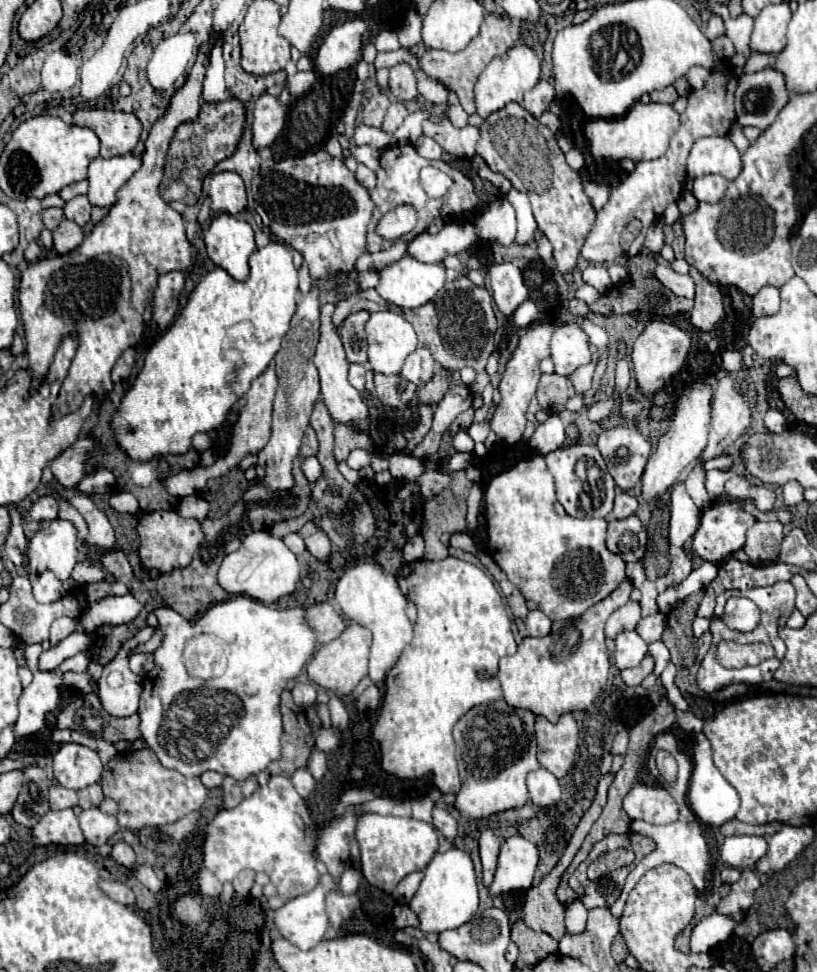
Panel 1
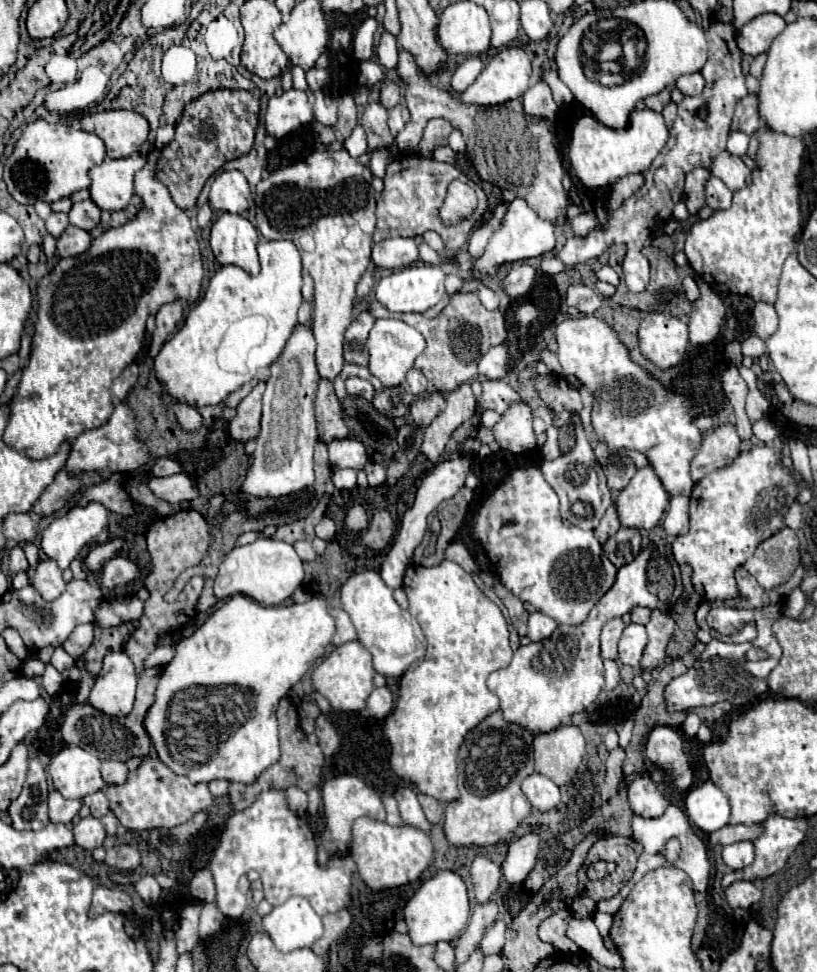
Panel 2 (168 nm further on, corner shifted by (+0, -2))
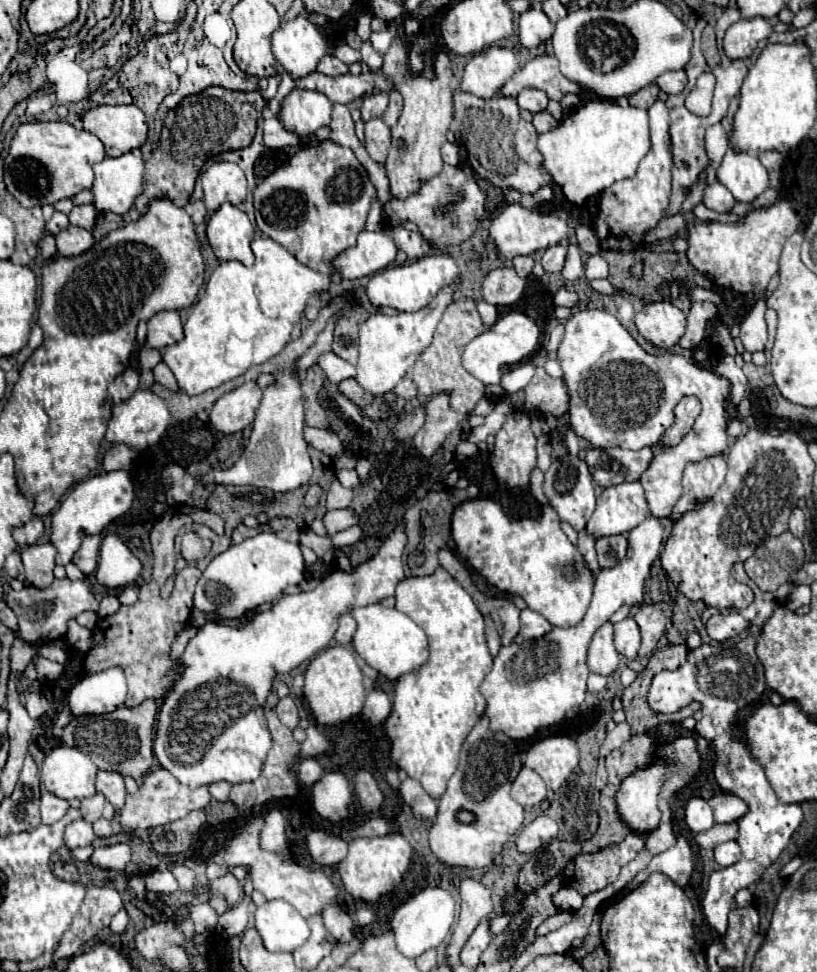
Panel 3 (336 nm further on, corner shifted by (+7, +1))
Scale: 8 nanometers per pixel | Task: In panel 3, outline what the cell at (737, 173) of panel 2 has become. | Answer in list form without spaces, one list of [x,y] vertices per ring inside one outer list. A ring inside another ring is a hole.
[[[729,149],[717,169],[717,181],[721,181],[737,201],[751,203],[769,187],[769,173],[757,157]]]

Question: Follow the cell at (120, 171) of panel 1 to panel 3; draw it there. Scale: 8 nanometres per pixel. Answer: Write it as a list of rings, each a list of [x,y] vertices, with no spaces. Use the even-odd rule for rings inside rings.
[[[125,153],[121,157],[105,157],[101,163],[95,163],[95,207],[99,211],[111,211],[125,215],[133,201],[143,191],[143,173],[145,165],[141,153]]]

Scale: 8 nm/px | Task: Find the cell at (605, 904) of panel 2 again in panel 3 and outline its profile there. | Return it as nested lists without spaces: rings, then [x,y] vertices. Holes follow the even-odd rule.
[[[679,837],[677,845],[671,851],[655,855],[651,859],[649,867],[645,871],[637,873],[637,877],[625,887],[625,891],[639,887],[651,873],[663,873],[679,887],[687,885],[687,881],[691,879],[691,873],[693,873],[693,859],[691,859],[691,849],[689,849],[689,843],[685,841],[685,837]]]

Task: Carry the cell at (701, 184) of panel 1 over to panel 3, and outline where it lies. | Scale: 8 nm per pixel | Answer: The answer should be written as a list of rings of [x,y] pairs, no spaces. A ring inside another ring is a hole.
[[[715,181],[713,185],[707,185],[703,203],[705,203],[705,207],[709,207],[709,209],[713,209],[713,211],[727,213],[727,211],[731,211],[733,205],[735,205],[735,197],[731,195],[731,191],[729,191],[725,185],[721,185],[719,181]]]

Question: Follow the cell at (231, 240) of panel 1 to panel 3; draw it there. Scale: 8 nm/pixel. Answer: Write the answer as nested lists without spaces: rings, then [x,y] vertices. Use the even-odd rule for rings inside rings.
[[[223,203],[207,223],[207,237],[213,253],[219,259],[237,259],[245,267],[251,267],[255,257],[249,247],[253,239],[253,225],[241,209],[231,203]]]

